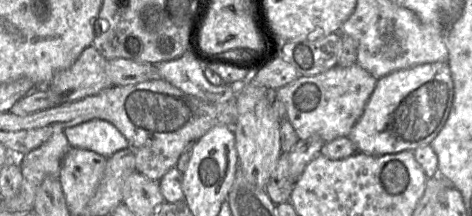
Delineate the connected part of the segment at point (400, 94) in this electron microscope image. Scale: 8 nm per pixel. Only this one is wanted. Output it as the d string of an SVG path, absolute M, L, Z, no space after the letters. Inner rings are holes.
M447 62L416 65L377 79L362 115L348 137L358 152L372 156L414 151L428 145L439 133L449 115L454 95Z

